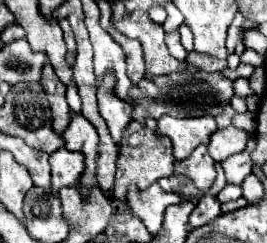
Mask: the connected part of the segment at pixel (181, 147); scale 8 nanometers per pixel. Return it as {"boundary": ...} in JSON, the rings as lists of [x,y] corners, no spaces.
{"boundary":[[[162,116],[158,120],[156,134],[170,138],[176,160],[184,160],[192,154],[192,150],[198,144],[208,144],[208,138],[214,130],[216,130],[216,120],[212,116],[202,116],[202,118]]]}

